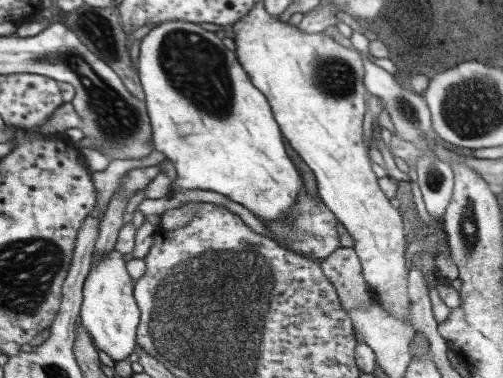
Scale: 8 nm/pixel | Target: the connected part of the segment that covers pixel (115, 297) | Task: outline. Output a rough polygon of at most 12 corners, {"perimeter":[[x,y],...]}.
{"perimeter":[[113,249],[86,280],[81,320],[114,362],[135,350],[141,309]]}

